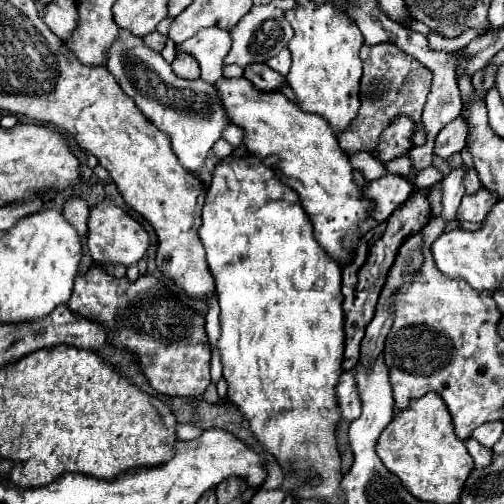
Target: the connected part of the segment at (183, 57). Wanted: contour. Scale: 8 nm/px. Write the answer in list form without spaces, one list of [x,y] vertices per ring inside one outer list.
[[[177,54],[177,58],[173,60],[173,70],[181,78],[199,78],[199,64],[195,62],[195,58],[191,58],[191,54]]]

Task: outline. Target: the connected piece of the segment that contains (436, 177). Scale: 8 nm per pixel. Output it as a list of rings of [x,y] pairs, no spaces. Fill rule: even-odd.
[[[429,168],[429,170],[423,170],[423,172],[417,174],[415,186],[417,188],[427,188],[427,186],[433,186],[433,184],[437,184],[441,180],[443,180],[443,172],[437,170],[437,168]]]

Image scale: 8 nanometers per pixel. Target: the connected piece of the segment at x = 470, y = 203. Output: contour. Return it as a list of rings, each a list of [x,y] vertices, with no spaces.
[[[479,188],[473,194],[465,194],[461,200],[461,206],[457,210],[457,220],[469,220],[469,222],[483,222],[491,206],[497,202],[495,194],[491,194],[487,188]]]

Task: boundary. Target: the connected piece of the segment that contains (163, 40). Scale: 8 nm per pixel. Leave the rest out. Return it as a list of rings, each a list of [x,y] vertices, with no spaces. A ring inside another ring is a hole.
[[[155,30],[155,32],[151,32],[151,34],[145,36],[145,42],[147,42],[147,46],[153,48],[155,52],[161,52],[161,50],[165,48],[165,44],[167,44],[167,36],[163,36],[163,34],[159,34],[159,32]]]

